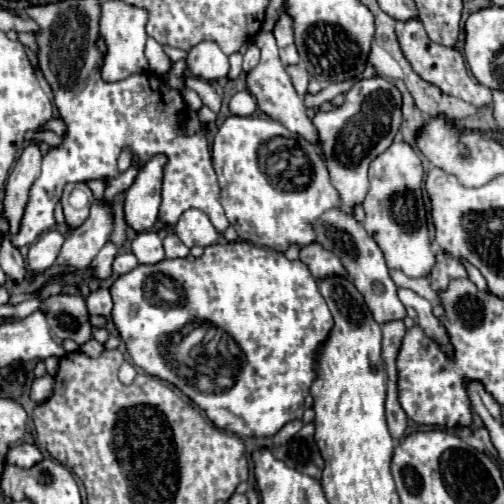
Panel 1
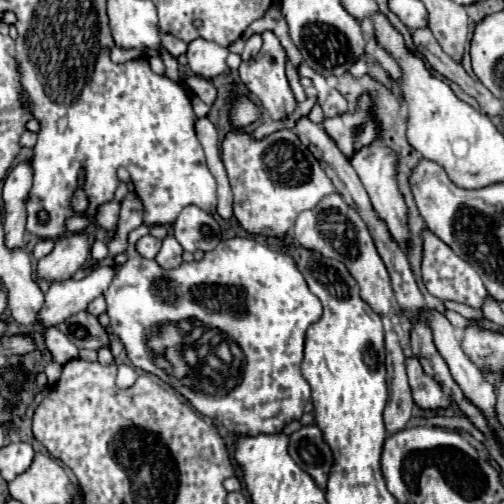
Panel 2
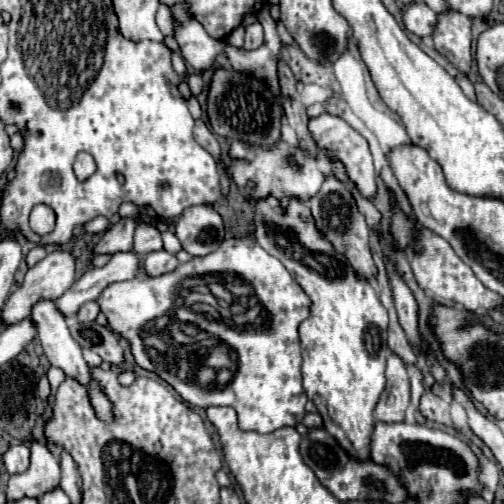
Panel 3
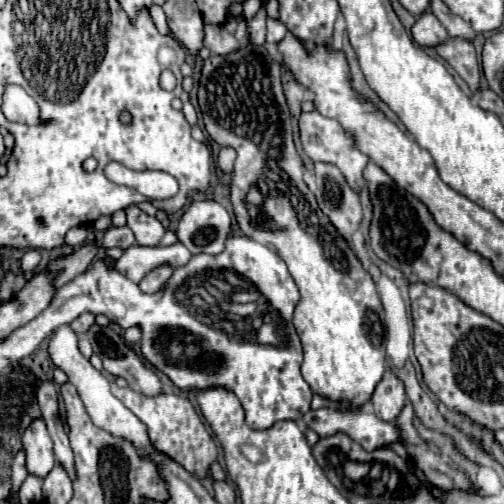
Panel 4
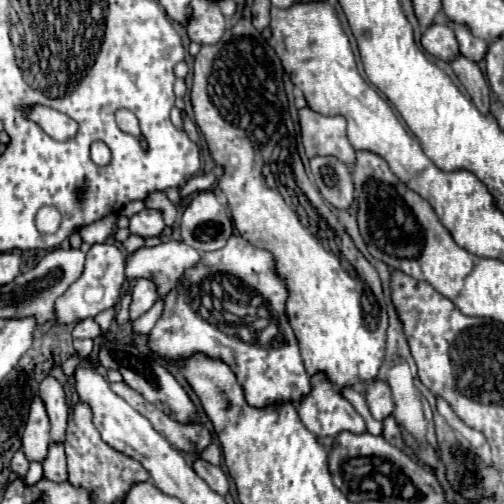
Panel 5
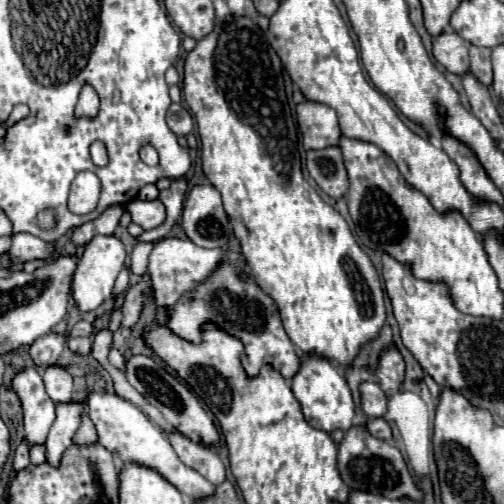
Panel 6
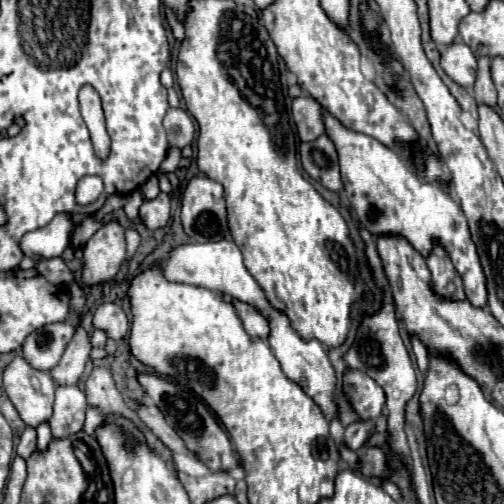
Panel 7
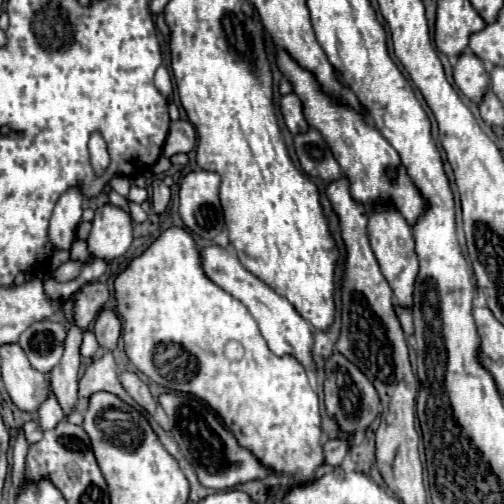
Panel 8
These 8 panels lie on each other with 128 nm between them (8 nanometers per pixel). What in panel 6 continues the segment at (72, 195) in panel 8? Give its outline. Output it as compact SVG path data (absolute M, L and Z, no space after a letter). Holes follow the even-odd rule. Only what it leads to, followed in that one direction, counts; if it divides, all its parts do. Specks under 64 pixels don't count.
M14 234L12 236L12 248L10 248L10 260L12 262L28 262L36 258L50 258L54 252L54 242L46 242L32 234Z

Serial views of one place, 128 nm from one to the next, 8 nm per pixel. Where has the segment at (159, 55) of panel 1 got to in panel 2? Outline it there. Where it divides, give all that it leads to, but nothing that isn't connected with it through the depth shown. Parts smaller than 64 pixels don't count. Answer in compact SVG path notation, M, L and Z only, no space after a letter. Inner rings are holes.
M160 48L160 52L162 52L162 60L164 60L164 64L166 64L166 76L168 76L170 80L178 82L178 80L180 80L180 74L178 74L178 62L176 62L176 58L174 58L168 50L162 50L162 48Z

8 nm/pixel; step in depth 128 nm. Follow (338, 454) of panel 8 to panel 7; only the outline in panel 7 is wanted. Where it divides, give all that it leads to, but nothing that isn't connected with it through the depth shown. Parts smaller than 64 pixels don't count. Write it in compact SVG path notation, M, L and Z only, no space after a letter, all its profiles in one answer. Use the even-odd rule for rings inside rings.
M354 422L344 430L342 442L350 448L350 450L360 450L362 444L368 440L368 436L374 432L372 424L364 424L364 422Z

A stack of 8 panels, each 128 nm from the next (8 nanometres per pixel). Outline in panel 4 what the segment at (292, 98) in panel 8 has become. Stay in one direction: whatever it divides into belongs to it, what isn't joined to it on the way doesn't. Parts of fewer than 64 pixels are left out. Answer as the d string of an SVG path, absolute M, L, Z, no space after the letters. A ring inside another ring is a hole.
M312 110L312 112L302 112L300 114L300 140L302 140L302 146L304 146L304 152L310 156L310 160L314 162L330 162L330 164L336 164L342 174L346 176L348 184L352 184L354 190L358 190L358 186L364 182L362 178L362 170L364 170L364 164L368 164L368 156L364 156L352 138L346 138L344 136L344 128L340 126L338 120L332 120L332 118L326 118L322 116L320 112Z

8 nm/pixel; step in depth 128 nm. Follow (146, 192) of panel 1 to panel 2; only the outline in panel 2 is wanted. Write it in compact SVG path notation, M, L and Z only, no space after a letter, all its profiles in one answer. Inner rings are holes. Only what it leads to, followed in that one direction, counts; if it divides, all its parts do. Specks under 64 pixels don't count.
M130 192L130 194L122 200L122 210L120 210L118 226L116 226L116 230L114 230L114 236L110 238L112 241L108 242L108 254L111 257L126 252L128 247L119 247L119 244L126 246L128 234L144 222L142 216L144 216L144 212L142 212L140 198L136 196L136 192Z

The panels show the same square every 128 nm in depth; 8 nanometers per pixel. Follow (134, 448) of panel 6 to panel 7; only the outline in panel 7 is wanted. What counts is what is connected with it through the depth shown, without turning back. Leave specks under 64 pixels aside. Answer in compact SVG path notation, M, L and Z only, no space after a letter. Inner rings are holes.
M88 408L88 412L86 412L86 420L84 420L84 432L88 432L88 434L94 434L94 430L104 422L104 412L100 412L100 410L94 410L94 408Z

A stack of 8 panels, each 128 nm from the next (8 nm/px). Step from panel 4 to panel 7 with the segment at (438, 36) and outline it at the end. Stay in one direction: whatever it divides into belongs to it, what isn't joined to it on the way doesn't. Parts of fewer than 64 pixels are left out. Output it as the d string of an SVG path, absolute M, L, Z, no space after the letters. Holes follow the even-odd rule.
M454 42L448 48L444 48L442 50L442 68L462 88L474 86L478 62L476 62L476 56L472 54L472 50L466 44Z

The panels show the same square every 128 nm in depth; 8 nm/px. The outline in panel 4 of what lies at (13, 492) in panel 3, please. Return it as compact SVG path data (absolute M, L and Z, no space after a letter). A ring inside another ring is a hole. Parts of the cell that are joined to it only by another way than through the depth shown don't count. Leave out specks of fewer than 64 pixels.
M36 418L30 422L22 436L22 448L26 452L26 468L30 474L36 474L44 478L50 470L54 460L52 452L52 438L48 436L46 424L42 418Z

